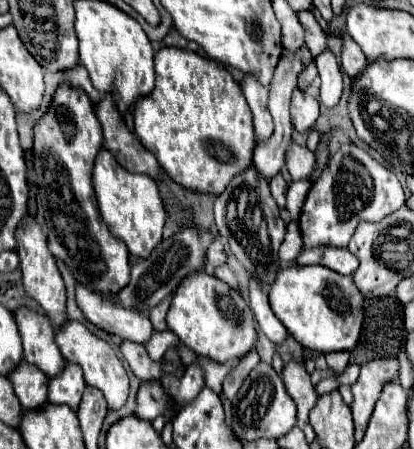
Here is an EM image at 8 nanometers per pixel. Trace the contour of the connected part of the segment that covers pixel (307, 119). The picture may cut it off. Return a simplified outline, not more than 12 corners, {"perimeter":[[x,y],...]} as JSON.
{"perimeter":[[294,90],[290,118],[308,132],[318,118],[318,100]]}

